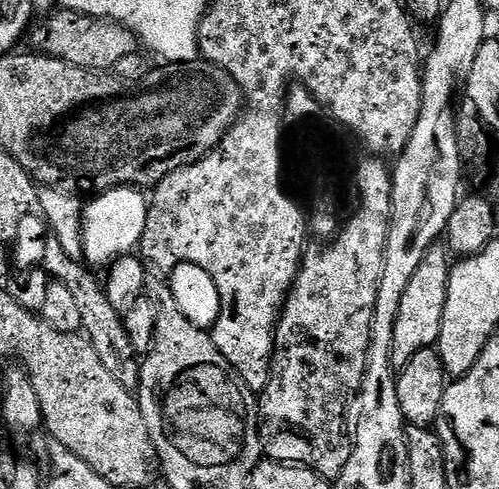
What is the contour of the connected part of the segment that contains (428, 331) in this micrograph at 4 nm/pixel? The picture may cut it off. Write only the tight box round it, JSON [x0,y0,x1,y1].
[391,248,452,368]

